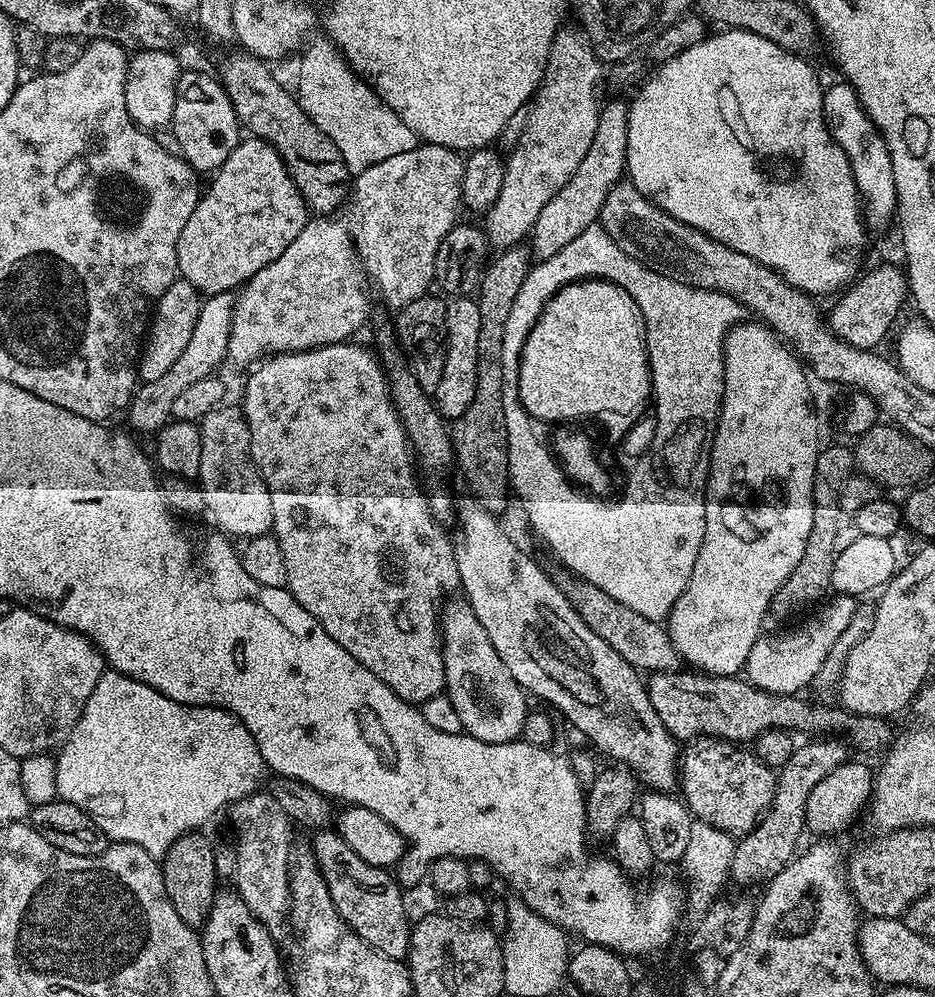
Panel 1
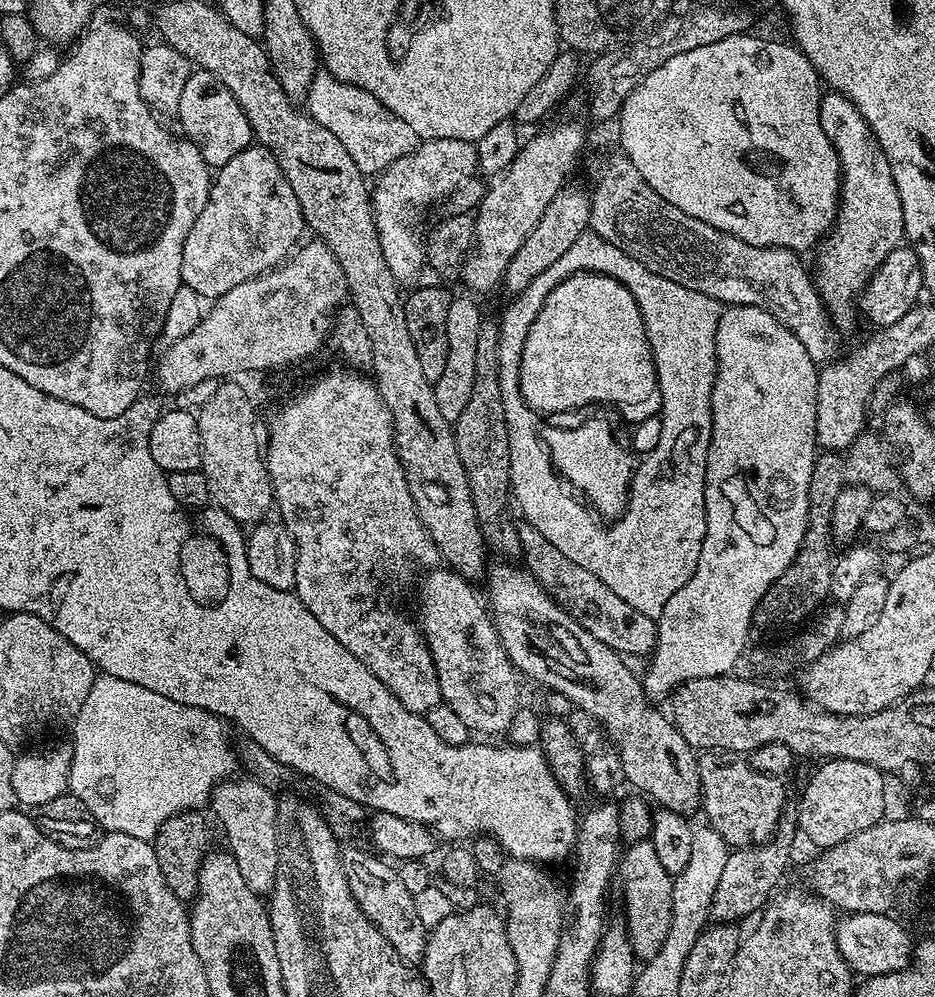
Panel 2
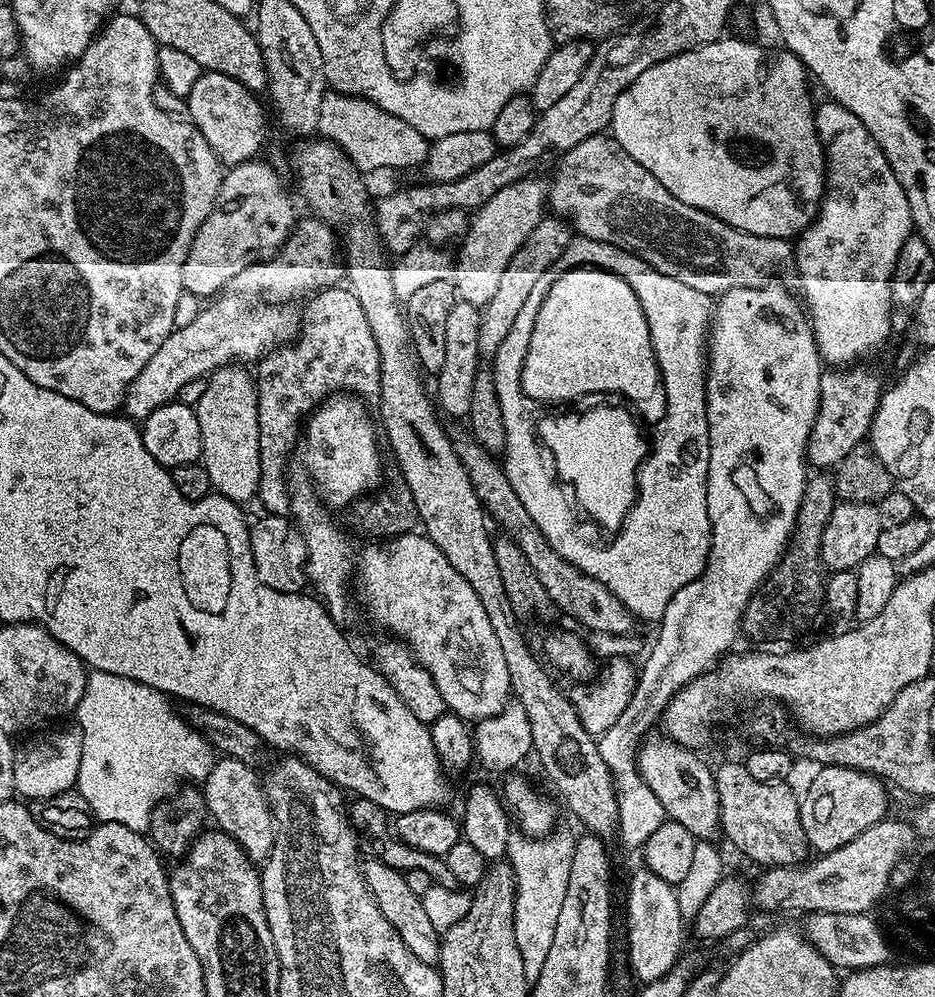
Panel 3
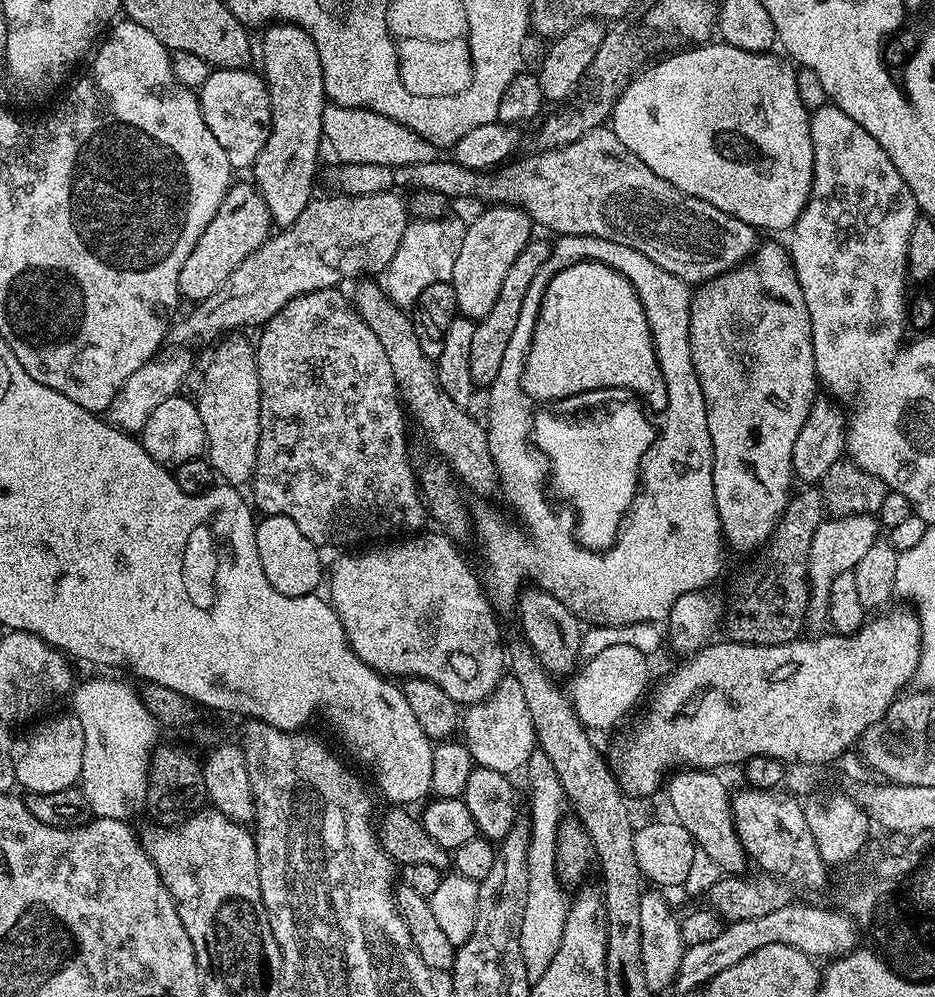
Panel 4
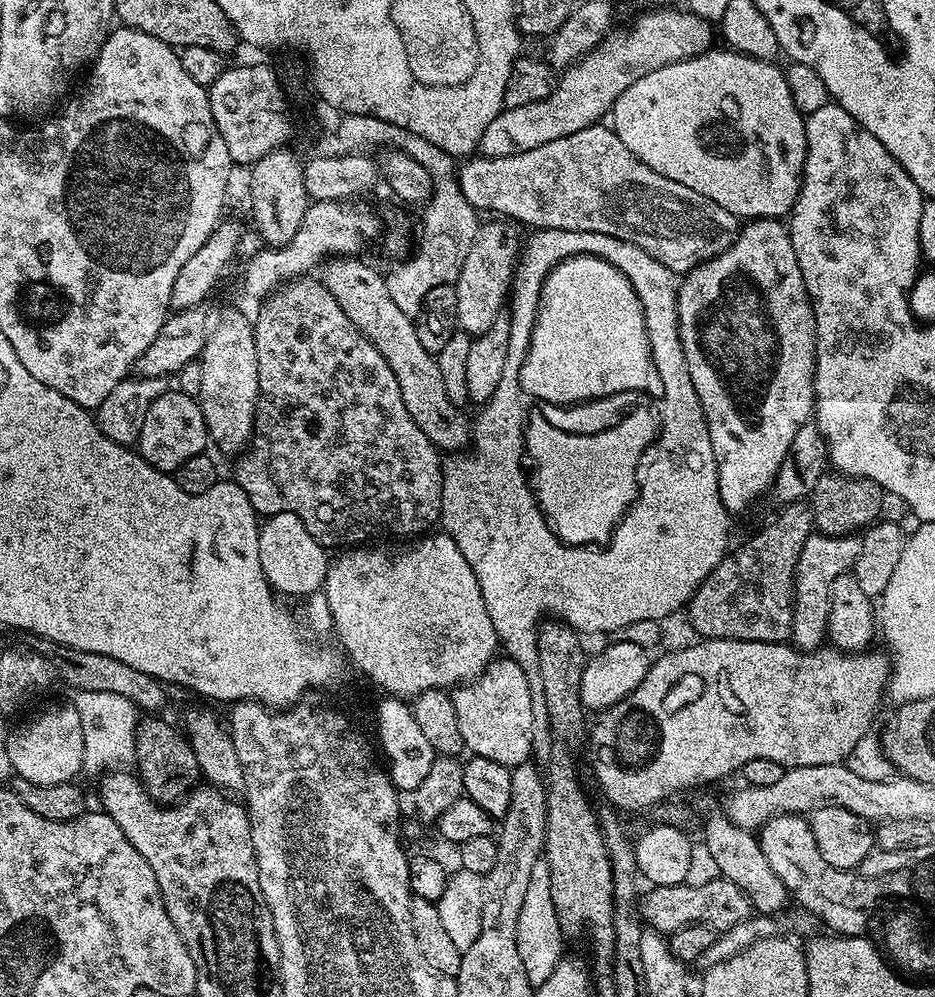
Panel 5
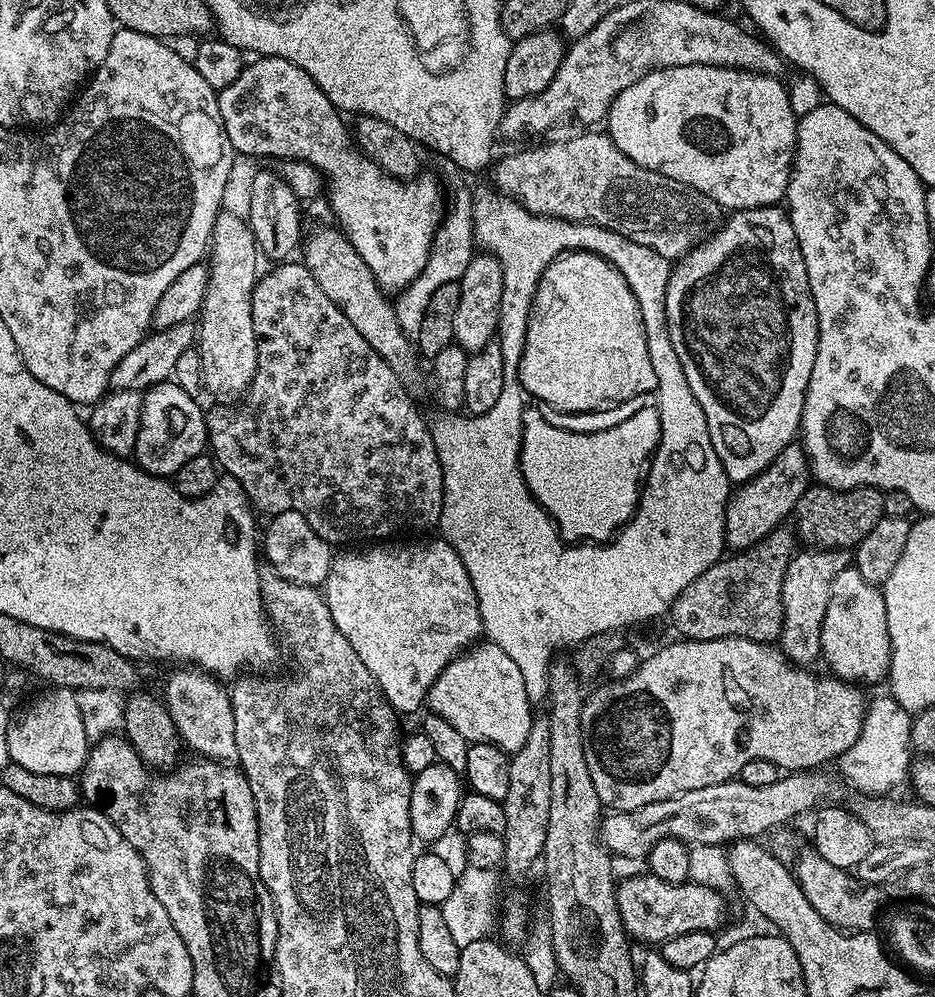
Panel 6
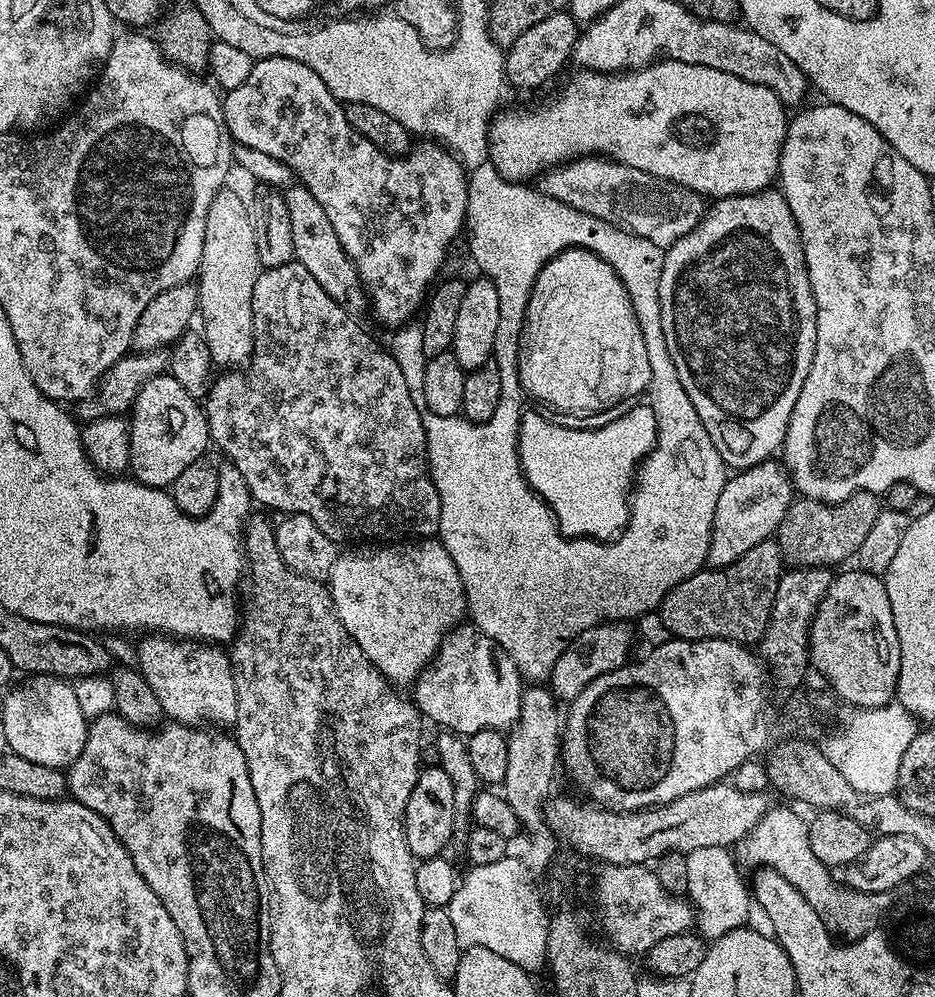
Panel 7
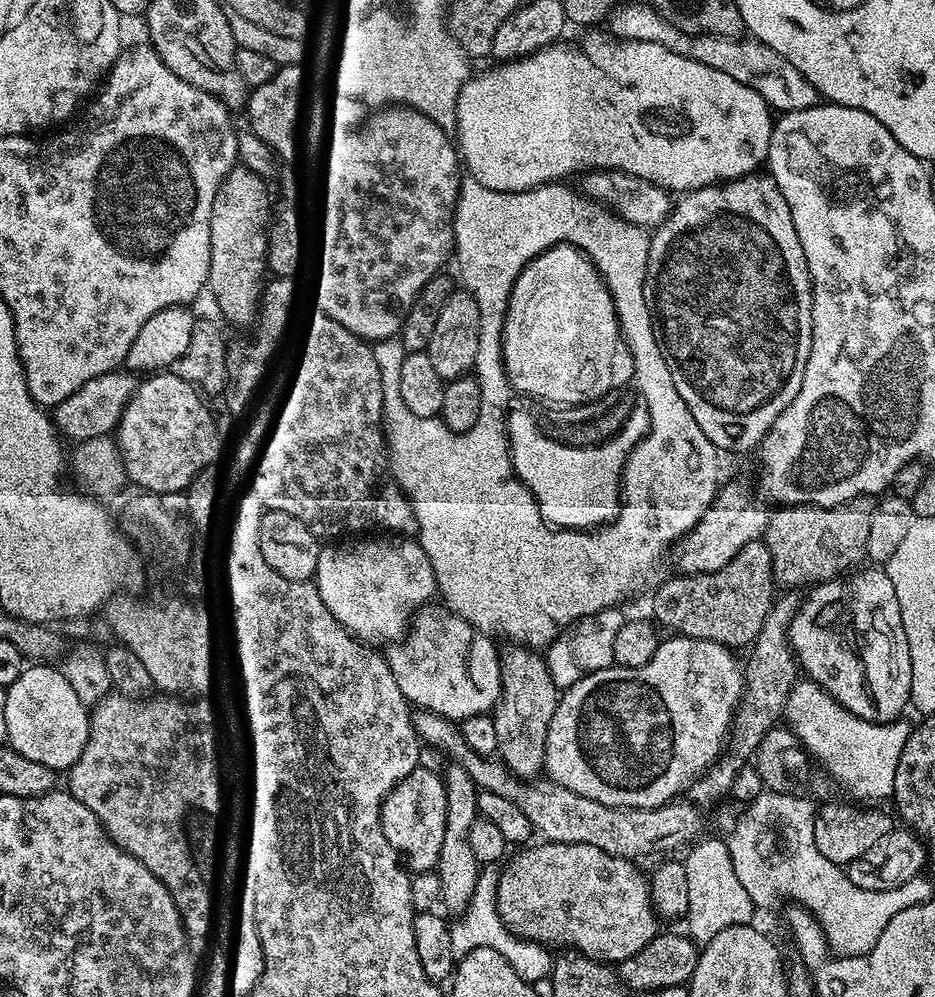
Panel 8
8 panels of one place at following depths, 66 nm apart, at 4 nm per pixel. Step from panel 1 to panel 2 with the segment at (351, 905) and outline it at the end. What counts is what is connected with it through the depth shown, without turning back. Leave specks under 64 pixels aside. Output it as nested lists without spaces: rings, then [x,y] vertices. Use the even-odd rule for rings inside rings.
[[[356,846],[343,849],[342,859],[356,905],[368,915],[373,926],[387,938],[390,946],[394,946],[394,950],[405,962],[413,966],[419,965],[424,959],[429,929],[418,918],[413,889],[408,889],[407,882],[391,868],[393,865],[387,859],[371,851],[363,852],[360,848],[352,847]]]

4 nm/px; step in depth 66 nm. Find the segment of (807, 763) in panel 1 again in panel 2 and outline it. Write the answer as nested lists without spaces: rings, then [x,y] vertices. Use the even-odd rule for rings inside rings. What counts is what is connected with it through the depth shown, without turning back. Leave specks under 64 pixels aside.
[[[788,814],[780,821],[771,839],[729,851],[726,867],[722,869],[722,879],[718,882],[718,890],[714,890],[714,902],[710,906],[710,917],[715,923],[741,922],[751,912],[759,913],[773,899],[774,893],[781,887],[780,879],[788,868],[788,855],[792,852],[791,844],[795,836],[798,836],[798,820],[795,815]]]

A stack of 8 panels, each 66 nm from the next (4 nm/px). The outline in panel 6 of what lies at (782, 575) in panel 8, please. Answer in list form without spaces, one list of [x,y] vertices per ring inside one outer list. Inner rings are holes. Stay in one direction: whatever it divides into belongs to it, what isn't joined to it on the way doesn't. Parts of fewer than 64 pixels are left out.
[[[809,486],[798,498],[794,513],[795,531],[805,545],[814,548],[855,549],[884,517],[884,492],[879,488],[825,488]]]

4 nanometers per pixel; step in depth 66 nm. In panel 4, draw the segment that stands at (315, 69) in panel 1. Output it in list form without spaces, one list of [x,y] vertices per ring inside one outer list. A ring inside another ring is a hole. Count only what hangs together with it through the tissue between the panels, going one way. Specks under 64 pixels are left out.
[[[325,105],[322,134],[341,163],[368,163],[396,167],[416,163],[428,164],[438,158],[438,149],[428,139],[422,138],[409,127],[386,118],[385,115],[365,108]]]

